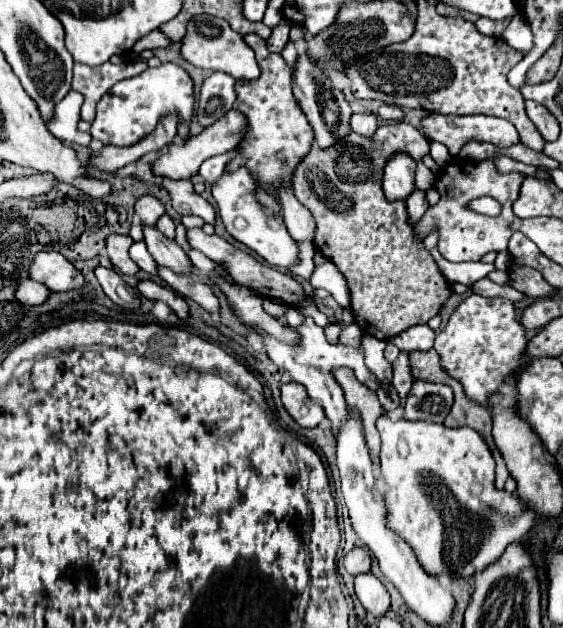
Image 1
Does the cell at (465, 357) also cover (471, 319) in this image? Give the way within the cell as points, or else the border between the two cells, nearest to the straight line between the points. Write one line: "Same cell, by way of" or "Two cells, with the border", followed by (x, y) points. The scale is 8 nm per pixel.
Same cell, by way of (472, 337)

